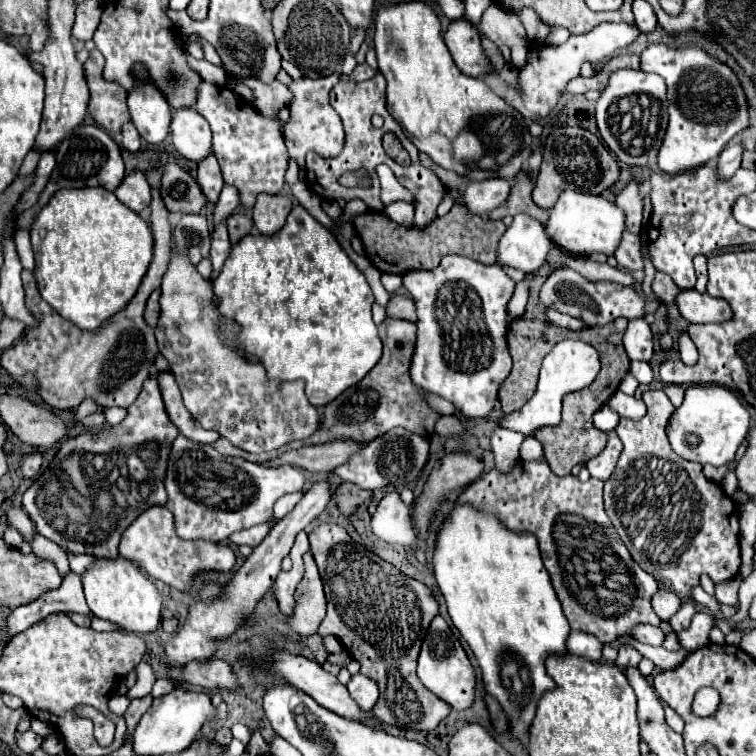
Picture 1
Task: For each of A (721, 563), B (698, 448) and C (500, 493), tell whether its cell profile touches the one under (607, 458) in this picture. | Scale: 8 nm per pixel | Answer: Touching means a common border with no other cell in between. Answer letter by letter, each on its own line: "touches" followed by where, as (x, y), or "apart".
A: touches (620, 453)
B: apart
C: touches (598, 479)

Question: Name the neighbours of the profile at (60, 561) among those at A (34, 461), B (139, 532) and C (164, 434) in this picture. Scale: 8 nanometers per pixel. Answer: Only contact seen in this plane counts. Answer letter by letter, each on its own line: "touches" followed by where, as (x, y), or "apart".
A: apart
B: apart
C: touches (52, 541)

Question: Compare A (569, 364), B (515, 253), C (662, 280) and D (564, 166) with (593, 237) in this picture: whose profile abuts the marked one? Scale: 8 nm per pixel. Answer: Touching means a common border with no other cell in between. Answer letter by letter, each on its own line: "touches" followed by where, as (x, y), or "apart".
A: apart
B: touches (547, 234)
C: apart
D: touches (574, 190)

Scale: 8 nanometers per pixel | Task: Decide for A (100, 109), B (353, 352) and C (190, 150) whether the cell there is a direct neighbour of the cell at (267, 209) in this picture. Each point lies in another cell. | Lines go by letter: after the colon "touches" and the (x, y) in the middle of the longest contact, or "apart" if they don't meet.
A: apart
B: touches (279, 230)
C: apart

